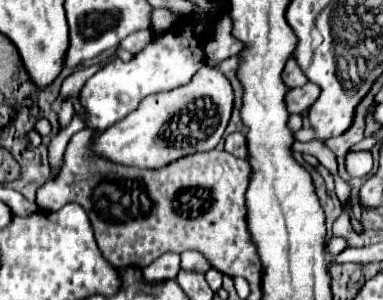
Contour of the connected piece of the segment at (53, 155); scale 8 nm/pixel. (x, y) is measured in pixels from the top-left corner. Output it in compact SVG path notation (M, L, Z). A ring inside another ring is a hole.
M73 116L71 124L69 124L67 128L63 128L63 132L59 132L59 134L51 140L51 144L49 144L49 164L52 169L60 170L63 163L65 146L67 146L67 142L69 142L69 138L71 138L75 132L79 132L81 128L85 128L85 124L81 122L81 116Z

